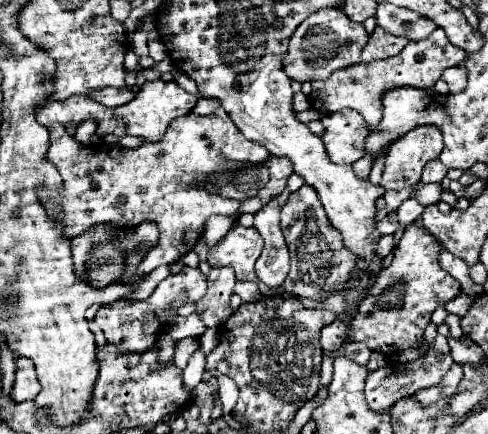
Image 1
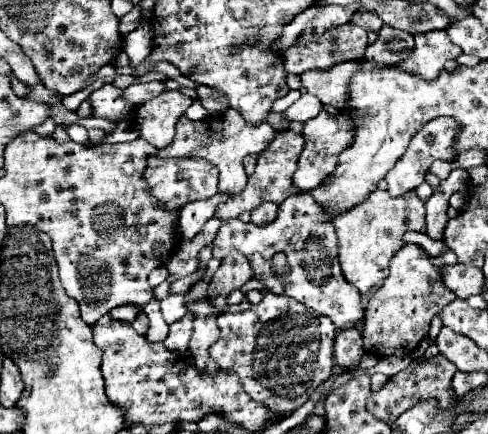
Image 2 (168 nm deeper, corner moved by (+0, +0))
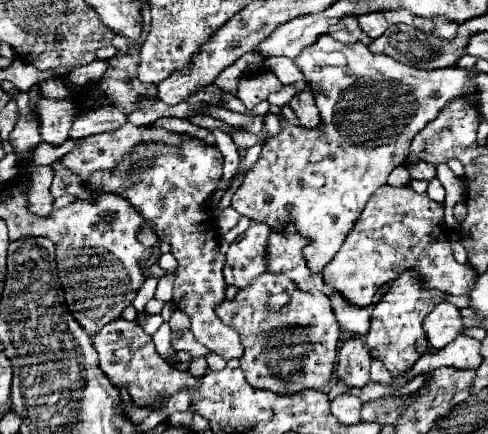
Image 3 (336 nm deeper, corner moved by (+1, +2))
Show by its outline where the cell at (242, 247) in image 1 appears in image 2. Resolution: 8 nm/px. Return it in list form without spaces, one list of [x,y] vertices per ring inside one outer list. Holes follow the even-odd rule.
[[[310,192],[292,194],[280,204],[276,220],[266,226],[256,226],[252,222],[246,224],[242,220],[222,224],[218,236],[212,242],[212,256],[224,260],[232,250],[238,250],[248,258],[254,270],[254,278],[258,278],[274,294],[284,294],[302,302],[318,314],[328,316],[338,328],[344,328],[348,324],[356,326],[364,318],[360,292],[354,284],[346,282],[340,270],[338,238],[332,222],[324,220],[326,216],[326,210],[316,204]],[[274,252],[284,252],[288,256],[290,274],[282,280],[276,280],[270,270],[270,258]]]

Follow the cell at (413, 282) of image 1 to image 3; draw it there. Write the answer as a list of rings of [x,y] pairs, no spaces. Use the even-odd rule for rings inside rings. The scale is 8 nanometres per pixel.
[[[403,272],[389,286],[389,292],[381,298],[381,302],[373,306],[371,328],[365,340],[371,358],[381,360],[395,378],[411,370],[411,366],[427,352],[429,346],[423,332],[423,320],[445,298],[447,296],[443,292],[425,292],[425,288],[421,288],[421,280],[417,280],[417,272]]]

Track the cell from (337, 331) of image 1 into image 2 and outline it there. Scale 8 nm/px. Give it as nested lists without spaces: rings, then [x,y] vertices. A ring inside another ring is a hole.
[[[356,328],[338,330],[338,334],[334,338],[334,360],[336,360],[336,364],[342,368],[350,368],[360,360],[362,354],[364,354],[364,348],[362,348],[360,332]]]

